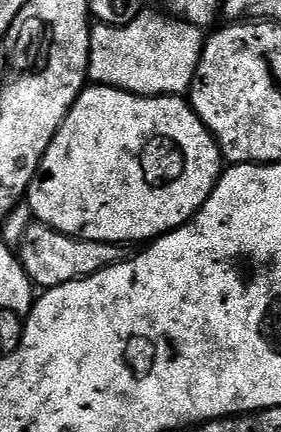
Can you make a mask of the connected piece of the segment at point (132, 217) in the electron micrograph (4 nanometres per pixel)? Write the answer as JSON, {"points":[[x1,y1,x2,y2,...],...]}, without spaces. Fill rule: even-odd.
{"points":[[101,84,93,85,92,88,90,91,88,91,89,89,83,91,78,102,71,108,60,133,56,135,54,144,48,151,48,161,39,169,38,177,35,178,34,185,30,188,28,203,33,210,33,217,41,225,51,226,53,230,59,230,62,234,67,234,73,238,117,244,129,244,128,242,146,244,191,221,198,209,204,205,208,196,214,191,214,185,217,184,224,171,222,148,208,127,195,114,193,106,190,105,189,101,178,96,139,96,130,93,129,90,120,90,117,86]]}

